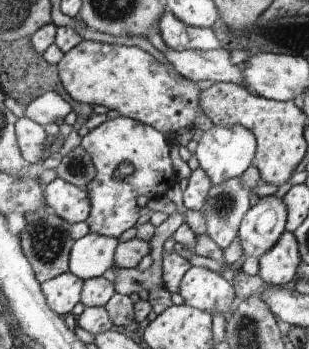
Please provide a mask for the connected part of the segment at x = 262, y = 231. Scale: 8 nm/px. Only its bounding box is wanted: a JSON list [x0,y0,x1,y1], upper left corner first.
[238,197,288,257]

